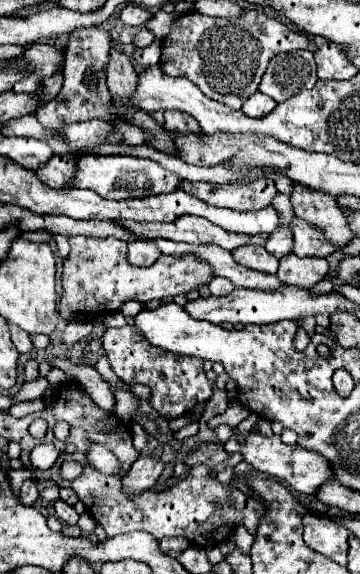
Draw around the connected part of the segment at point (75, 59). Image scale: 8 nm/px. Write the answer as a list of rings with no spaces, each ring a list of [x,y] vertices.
[[[79,29],[79,33],[71,33],[67,43],[67,57],[63,67],[63,87],[57,93],[57,97],[43,105],[35,113],[37,121],[55,131],[63,133],[63,125],[77,123],[77,121],[91,121],[91,119],[103,119],[103,121],[117,121],[119,117],[111,113],[111,95],[107,87],[107,63],[111,59],[111,47],[109,47],[109,35],[101,29]]]

